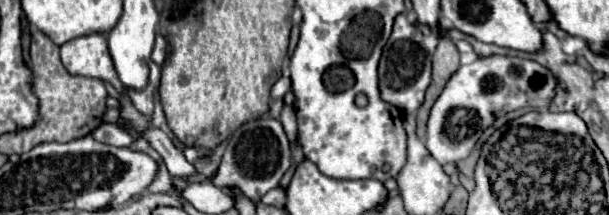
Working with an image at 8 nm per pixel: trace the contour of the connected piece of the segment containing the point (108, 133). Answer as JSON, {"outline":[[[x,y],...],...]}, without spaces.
{"outline":[[[101,124],[93,132],[93,138],[105,144],[113,144],[113,146],[131,146],[135,142],[135,138],[129,132],[119,130],[115,124]]]}

